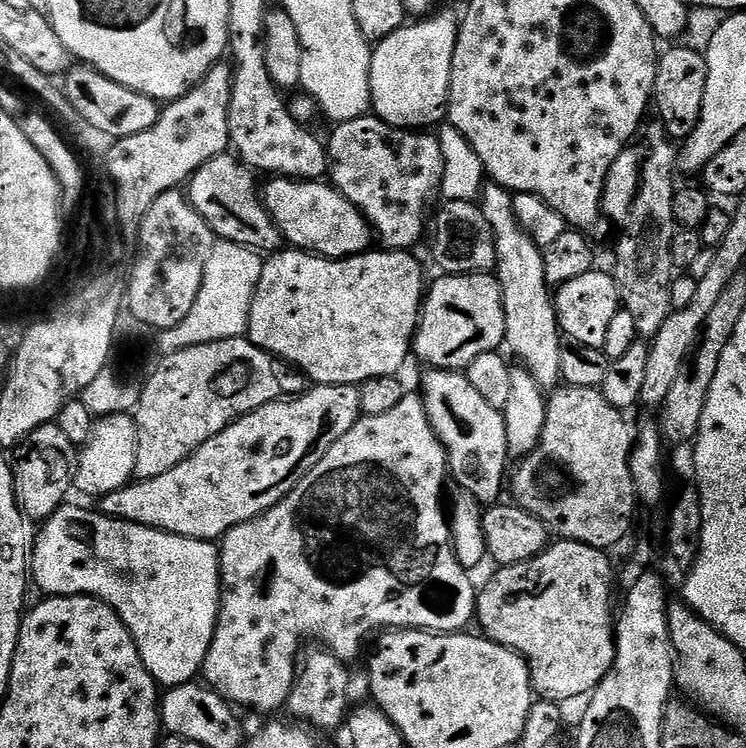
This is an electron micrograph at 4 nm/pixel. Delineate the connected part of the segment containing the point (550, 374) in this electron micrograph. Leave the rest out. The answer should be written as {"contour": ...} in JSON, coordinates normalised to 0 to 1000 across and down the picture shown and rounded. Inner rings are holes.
{"contour":[[[654,243],[642,269],[665,320],[662,368],[670,376],[670,388],[676,393],[676,460],[688,477],[692,475],[697,480],[693,483],[713,501],[716,511],[721,511],[724,520],[740,521],[752,512],[753,445],[745,428],[743,396],[732,377],[728,336],[708,317],[705,307],[694,302],[686,265],[688,258],[680,251]]]}

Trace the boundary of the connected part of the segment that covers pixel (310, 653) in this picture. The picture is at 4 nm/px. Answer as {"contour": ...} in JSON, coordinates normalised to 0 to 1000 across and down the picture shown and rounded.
{"contour":[[[408,864],[397,876],[397,900],[391,921],[386,929],[385,951],[398,957],[398,964],[409,963],[434,979],[445,979],[462,967],[469,951],[464,933],[464,914],[468,906],[468,892],[452,881],[445,872],[433,864]]]}

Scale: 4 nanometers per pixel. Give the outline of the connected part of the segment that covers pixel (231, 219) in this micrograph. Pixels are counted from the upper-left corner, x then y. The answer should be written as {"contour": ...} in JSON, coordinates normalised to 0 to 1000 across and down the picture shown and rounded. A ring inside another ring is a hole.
{"contour":[[[315,207],[288,209],[251,242],[249,261],[291,318],[340,332],[350,340],[363,340],[377,330],[378,317],[354,275],[343,239],[345,231]]]}

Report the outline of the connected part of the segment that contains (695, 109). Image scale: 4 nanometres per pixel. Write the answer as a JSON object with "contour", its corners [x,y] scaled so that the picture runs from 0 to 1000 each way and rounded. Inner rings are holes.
{"contour":[[[901,64],[886,74],[879,83],[879,108],[874,116],[877,150],[885,154],[883,170],[902,189],[916,190],[925,179],[930,179],[930,168],[936,168],[936,158],[941,158],[941,131],[946,131],[946,78],[944,70],[932,70],[928,64]]]}

